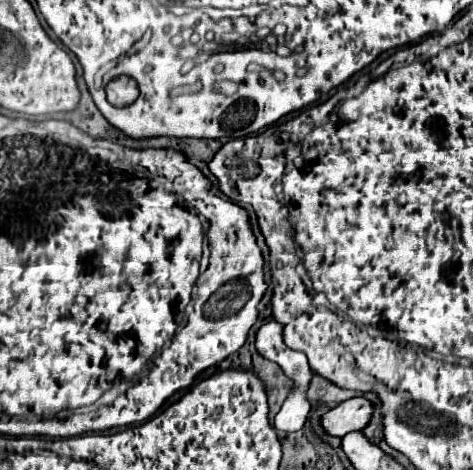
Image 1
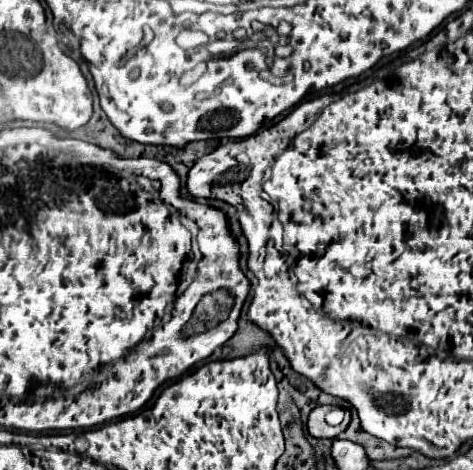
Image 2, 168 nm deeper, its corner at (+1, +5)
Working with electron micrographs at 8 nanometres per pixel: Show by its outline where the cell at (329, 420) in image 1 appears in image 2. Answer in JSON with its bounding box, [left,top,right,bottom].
[307,406,351,438]

